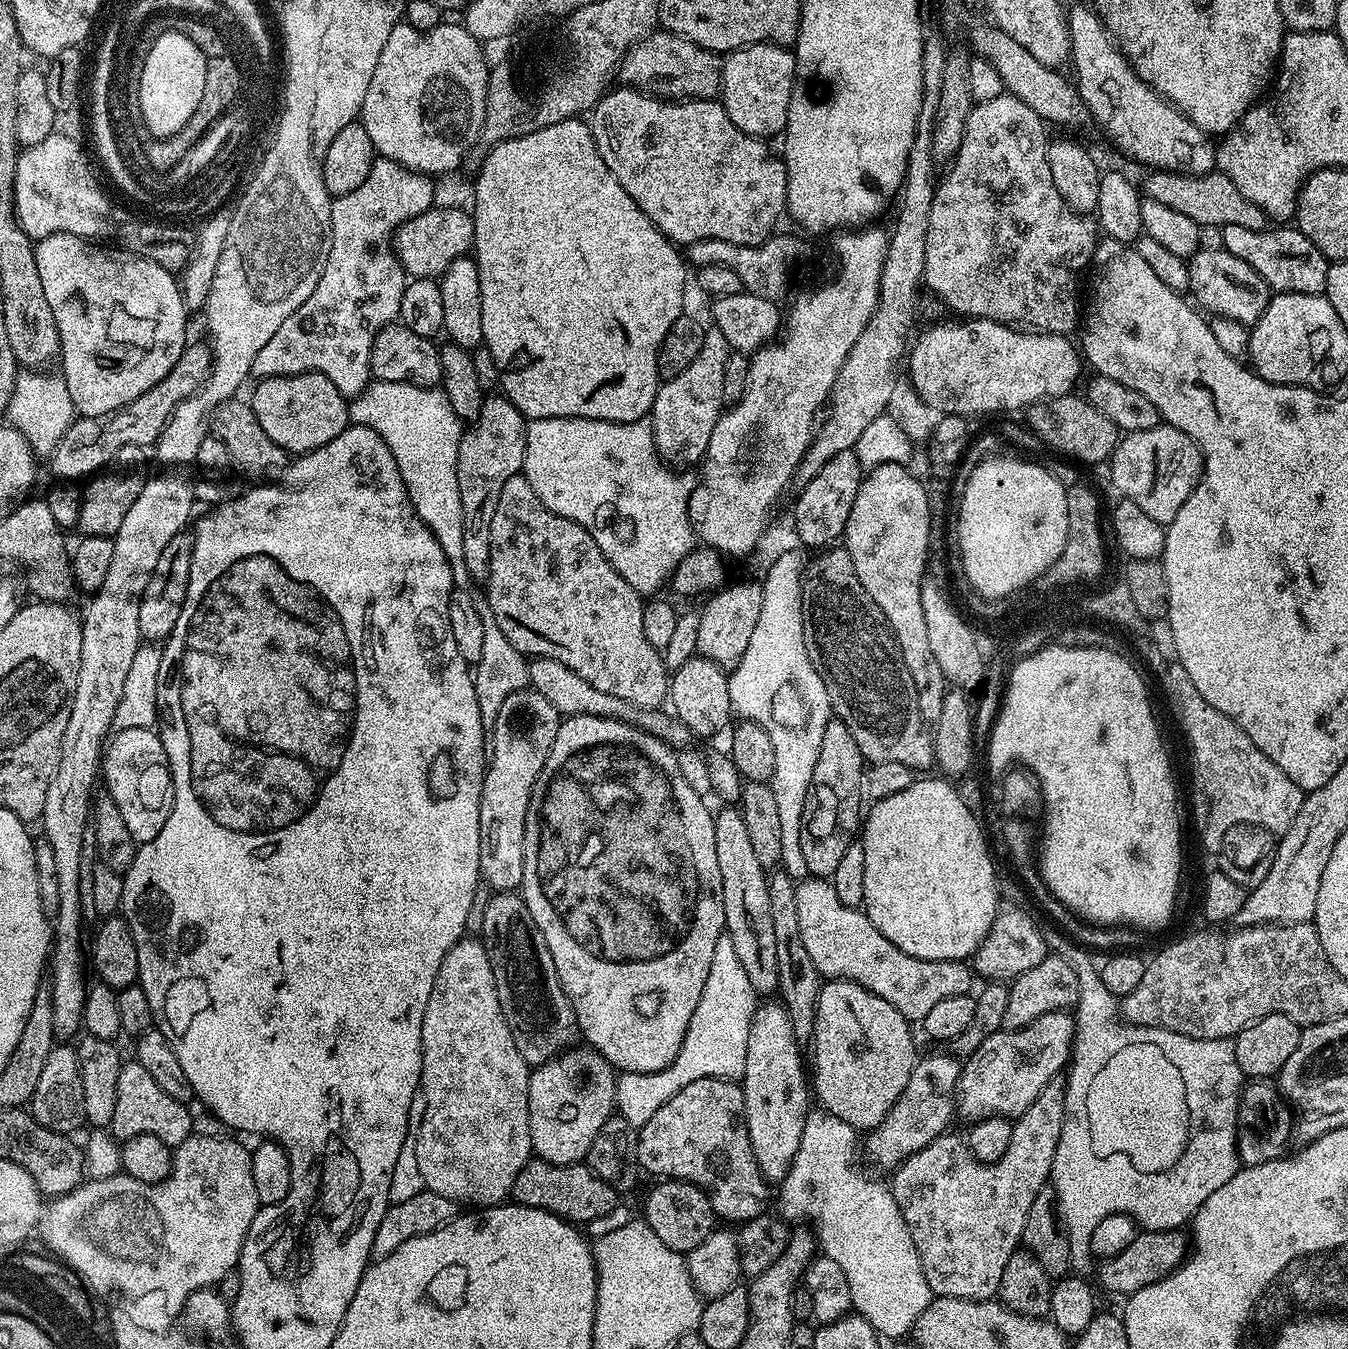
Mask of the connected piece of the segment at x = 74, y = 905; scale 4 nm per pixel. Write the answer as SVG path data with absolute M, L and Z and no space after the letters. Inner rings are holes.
M149 475L142 486L142 494L126 510L126 518L122 518L122 526L118 526L114 542L114 558L110 561L110 571L102 586L91 593L88 609L82 612L82 650L80 665L76 675L74 702L70 706L70 722L66 722L66 734L62 734L62 750L58 754L58 770L54 770L54 778L50 778L50 786L46 790L46 806L42 817L44 824L43 839L54 850L54 870L58 873L58 914L54 918L54 935L50 940L50 991L52 1009L54 1010L54 1030L57 1037L72 1038L81 1031L84 1023L84 1003L89 985L84 984L84 968L86 972L86 948L80 945L80 931L84 928L84 908L80 905L80 871L84 868L84 836L90 832L90 809L94 799L94 789L98 784L98 773L102 768L102 753L106 741L113 731L114 710L118 710L118 701L122 699L122 686L126 682L126 673L130 670L130 662L134 662L134 654L142 643L138 630L138 602L142 590L146 590L146 582L150 582L150 574L154 574L154 566L158 566L158 557L166 542L174 538L174 534L185 531L189 527L192 516L192 488L180 476Z

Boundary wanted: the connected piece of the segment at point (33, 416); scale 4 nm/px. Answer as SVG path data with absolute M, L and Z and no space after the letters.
M24 370L16 377L16 385L8 402L7 423L17 428L40 458L51 457L54 446L66 434L66 430L77 419L78 413L71 401L64 377L60 374L47 376L44 370Z

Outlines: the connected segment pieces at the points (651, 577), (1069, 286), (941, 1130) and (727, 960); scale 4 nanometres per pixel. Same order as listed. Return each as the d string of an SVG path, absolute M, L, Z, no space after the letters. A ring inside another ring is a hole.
M542 418L541 420L528 420L526 458L524 459L522 474L530 482L530 486L534 486L534 494L538 494L538 498L542 498L542 502L550 510L554 510L554 514L562 514L562 518L578 521L589 532L594 538L594 542L598 542L602 554L606 554L610 566L614 566L614 570L618 570L618 574L622 574L622 578L626 582L630 582L632 589L638 593L659 593L656 591L663 584L665 587L671 581L672 572L682 562L682 558L686 558L694 551L694 525L692 519L688 517L688 499L694 487L693 477L691 480L688 474L681 474L679 471L673 470L656 455L656 443L652 437L652 426L647 419L626 422L625 424L615 424L614 422L606 422L605 420L587 420L586 418Z
M1011 94L979 101L966 118L962 142L947 165L948 173L939 177L930 206L923 278L926 288L928 284L929 290L946 307L961 312L961 317L998 320L1042 332L1077 331L1082 300L1080 304L1076 275L1092 264L1098 228L1091 219L1073 212L1058 194L1050 175L1047 130L1046 121Z
M951 1054L917 1059L910 1082L906 1082L906 1090L902 1090L898 1102L894 1102L890 1114L886 1114L884 1121L867 1133L868 1141L865 1139L862 1144L867 1159L869 1156L874 1163L895 1170L906 1158L918 1154L918 1150L945 1135L949 1131L952 1112L954 1116L958 1108L954 1093L960 1083L961 1067L961 1061Z
M728 935L718 938L718 946L714 946L714 959L710 961L710 974L706 974L706 986L702 986L702 998L698 998L698 1006L694 1006L694 1014L690 1018L690 1026L686 1030L686 1038L682 1042L682 1050L678 1050L678 1058L670 1062L661 1072L642 1074L641 1072L620 1072L616 1077L615 1111L639 1130L661 1106L666 1106L682 1086L690 1086L690 1082L698 1082L698 1078L714 1078L719 1076L733 1082L744 1075L746 1066L746 1038L750 1038L750 1022L756 1012L758 994L754 986L750 986L750 977L738 959L738 953L730 942Z

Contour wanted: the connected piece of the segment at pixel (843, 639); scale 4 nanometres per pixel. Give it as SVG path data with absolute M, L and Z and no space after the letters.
M832 546L807 561L802 586L802 618L804 619L804 641L810 662L818 670L826 686L826 694L832 703L835 719L840 720L854 734L858 750L868 764L878 762L903 762L913 770L932 768L932 738L926 731L926 722L918 710L914 678L902 662L902 650L894 638L886 614L878 610L874 598L866 594L858 574L854 574L854 562L842 546Z

